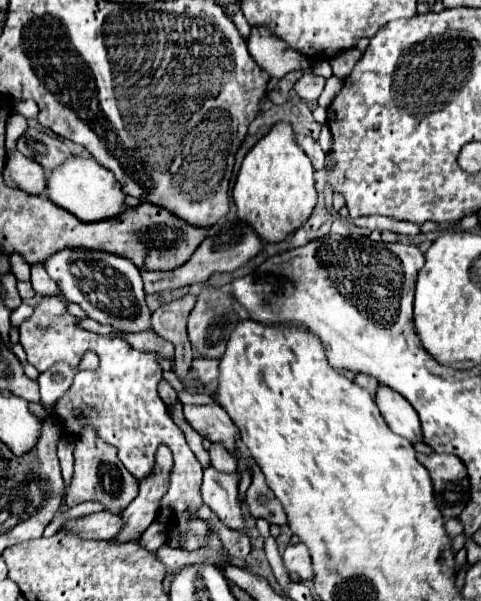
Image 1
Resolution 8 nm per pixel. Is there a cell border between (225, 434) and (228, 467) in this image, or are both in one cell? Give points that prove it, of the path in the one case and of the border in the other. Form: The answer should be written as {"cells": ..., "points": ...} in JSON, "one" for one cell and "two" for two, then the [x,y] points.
{"cells":"two","points":[[213,443],[224,445],[231,453],[236,454]]}

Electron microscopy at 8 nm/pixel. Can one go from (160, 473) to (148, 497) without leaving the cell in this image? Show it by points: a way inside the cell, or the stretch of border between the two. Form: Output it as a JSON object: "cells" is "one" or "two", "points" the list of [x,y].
{"cells":"one","points":[[150,497]]}

